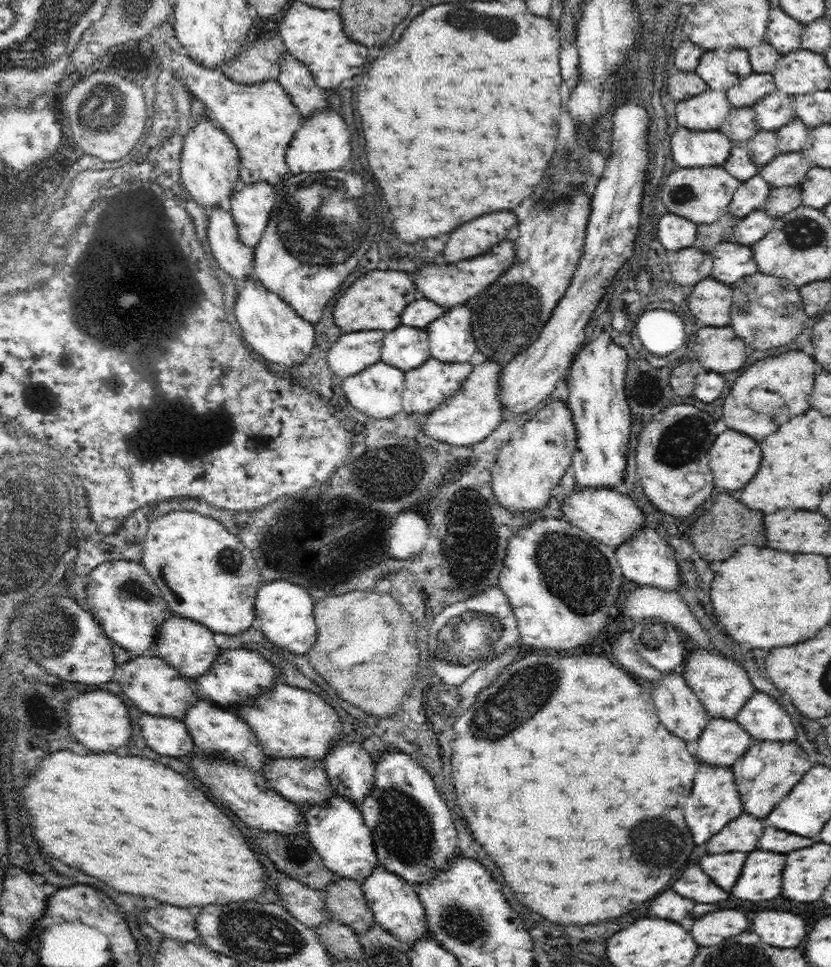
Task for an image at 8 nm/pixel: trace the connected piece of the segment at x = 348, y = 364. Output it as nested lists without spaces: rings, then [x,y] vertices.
[[[363,330],[340,335],[327,354],[329,369],[345,379],[381,360],[386,331]]]

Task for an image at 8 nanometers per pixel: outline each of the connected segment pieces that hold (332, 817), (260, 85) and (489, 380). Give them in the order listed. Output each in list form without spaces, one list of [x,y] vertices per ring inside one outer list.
[[[336,792],[329,801],[319,805],[305,804],[300,809],[306,823],[306,836],[312,841],[329,870],[361,885],[378,865],[372,831],[365,825],[361,810],[354,805],[352,799]]]
[[[159,34],[151,35],[150,41],[153,49],[160,56],[162,66],[166,66],[164,73],[174,74],[174,78],[178,78],[181,84],[189,86],[189,90],[196,96],[197,108],[202,109],[209,120],[218,124],[220,129],[232,138],[232,143],[237,146],[239,152],[239,178],[241,183],[256,184],[256,182],[264,181],[275,186],[282,182],[283,177],[289,171],[289,166],[285,161],[287,148],[303,120],[303,116],[294,106],[284,87],[274,79],[256,82],[256,84],[236,83],[218,70],[204,69],[200,63],[196,63],[187,54],[176,53],[172,47],[167,46],[167,41]]]
[[[486,359],[482,364],[478,364],[472,369],[466,382],[455,396],[450,396],[436,410],[432,410],[428,414],[416,415],[418,416],[416,420],[422,426],[424,434],[434,440],[442,440],[442,442],[448,442],[456,447],[470,446],[482,442],[487,436],[490,436],[507,416],[504,413],[504,405],[498,397],[500,370],[502,370],[501,364]]]

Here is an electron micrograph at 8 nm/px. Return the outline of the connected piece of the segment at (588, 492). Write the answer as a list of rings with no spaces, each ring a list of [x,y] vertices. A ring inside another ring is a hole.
[[[576,484],[572,488],[568,495],[570,497],[560,501],[564,512],[562,519],[570,522],[572,526],[581,528],[592,538],[607,544],[614,550],[642,530],[646,516],[628,496],[610,488],[580,488]]]

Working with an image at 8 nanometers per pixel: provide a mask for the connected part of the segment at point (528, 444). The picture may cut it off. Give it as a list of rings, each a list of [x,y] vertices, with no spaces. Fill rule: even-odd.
[[[551,401],[539,410],[525,422],[523,435],[512,438],[499,450],[491,468],[491,484],[496,503],[516,515],[539,511],[546,506],[553,496],[552,490],[557,488],[564,472],[572,464],[576,437],[572,413],[564,401]]]

